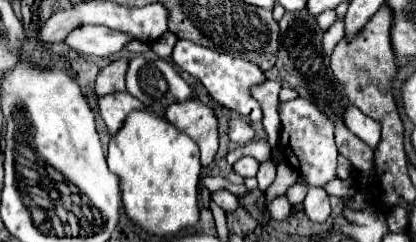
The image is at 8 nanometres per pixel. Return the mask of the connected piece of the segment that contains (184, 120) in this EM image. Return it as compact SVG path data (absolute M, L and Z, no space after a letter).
M193 98L183 104L171 104L165 110L165 120L197 142L201 150L201 166L209 166L213 162L219 140L217 140L217 118L211 108Z

